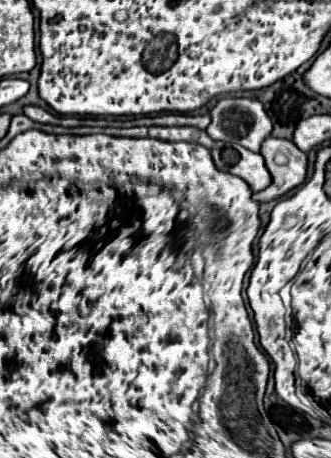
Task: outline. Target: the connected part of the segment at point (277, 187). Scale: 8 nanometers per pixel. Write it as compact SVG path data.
M267 137L261 147L261 155L265 157L273 183L263 191L253 193L253 201L265 203L265 201L279 199L291 189L305 183L307 165L309 165L307 153L303 153L293 141Z

